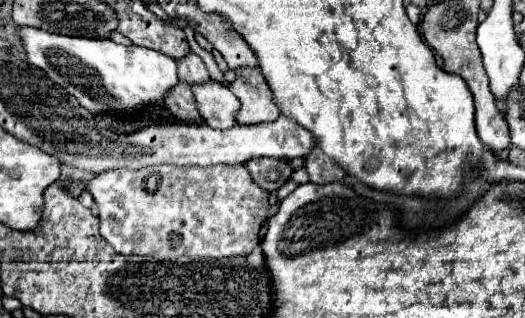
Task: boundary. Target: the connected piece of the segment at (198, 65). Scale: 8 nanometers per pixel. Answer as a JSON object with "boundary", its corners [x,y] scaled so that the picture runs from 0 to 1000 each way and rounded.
{"boundary":[[[356,170],[349,189],[337,195],[337,214],[341,214],[341,252],[356,258],[360,270],[387,264],[387,258],[402,252],[387,189],[375,170]]]}

